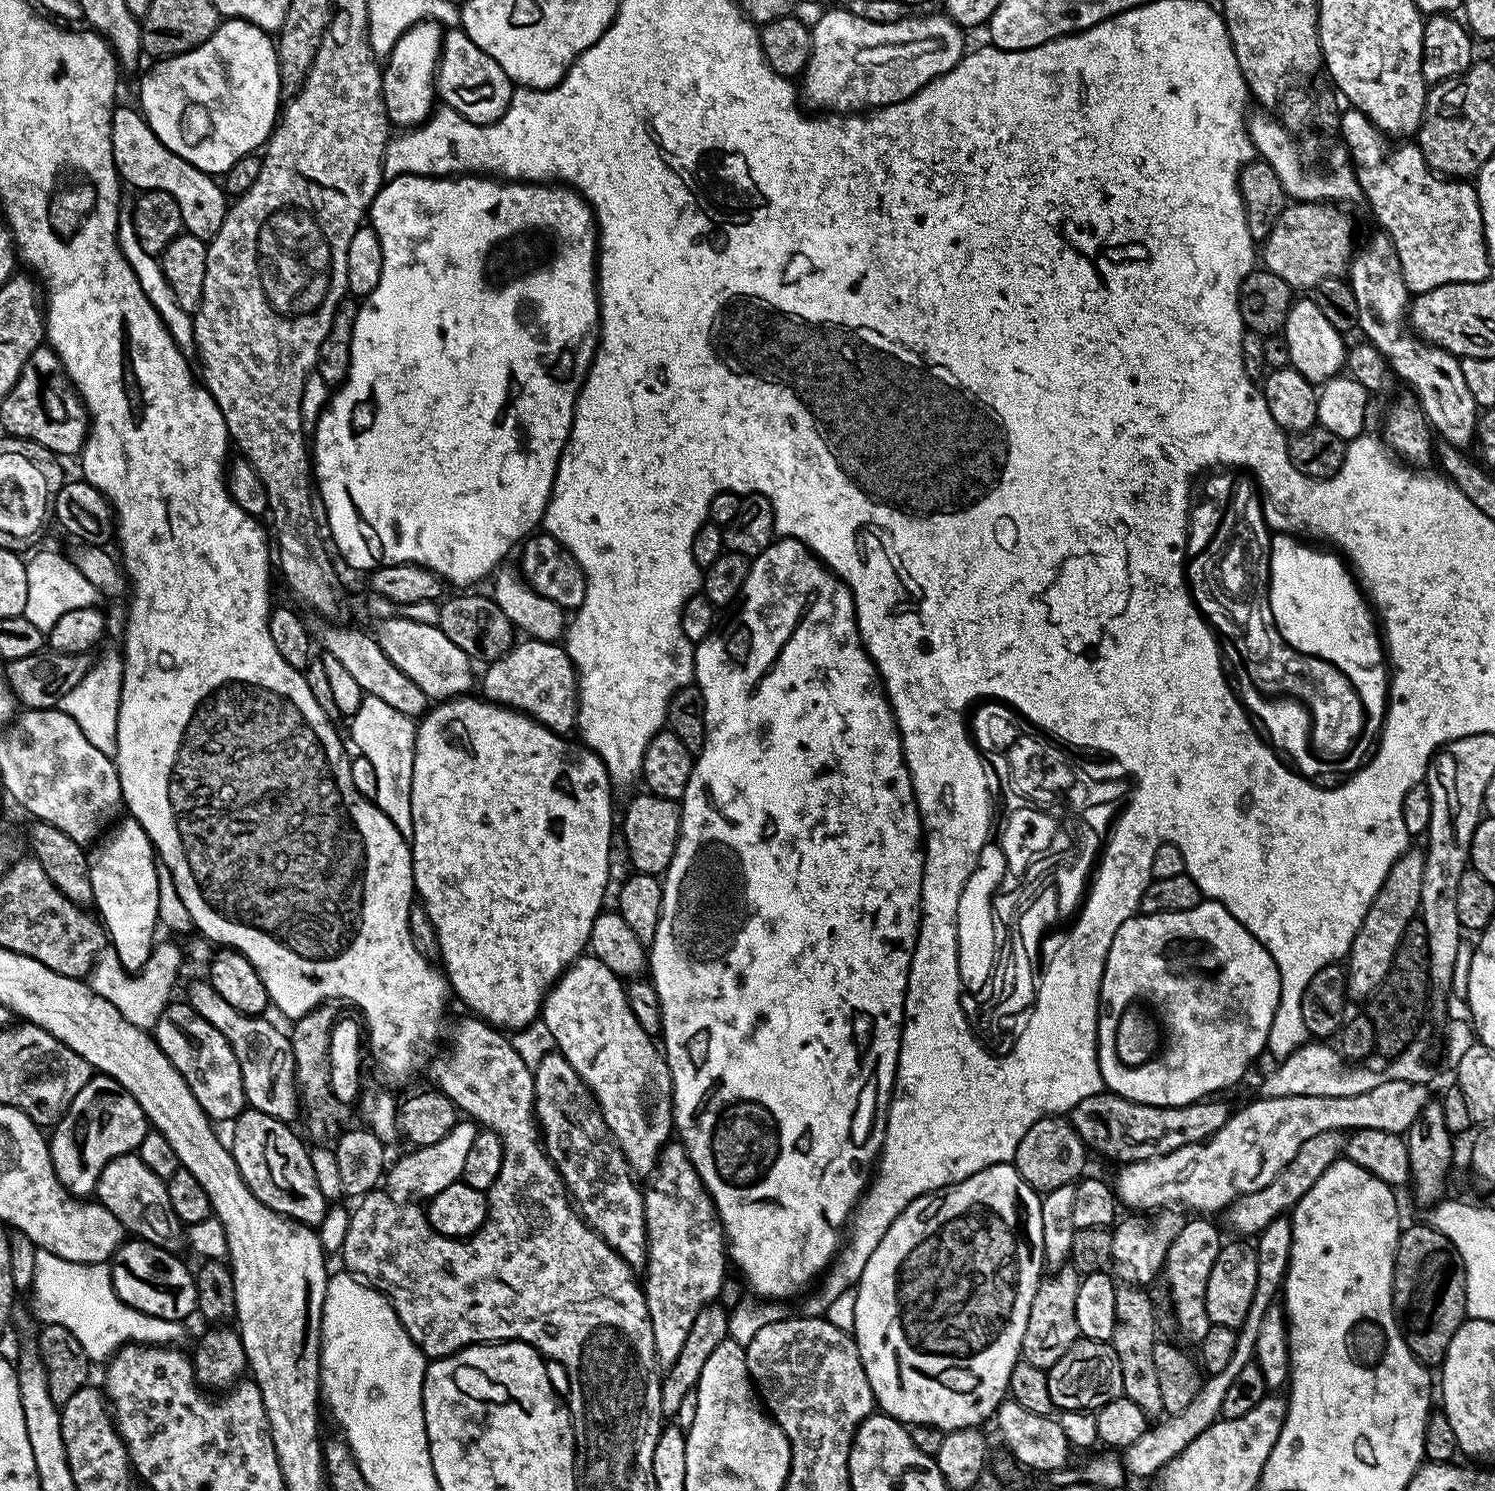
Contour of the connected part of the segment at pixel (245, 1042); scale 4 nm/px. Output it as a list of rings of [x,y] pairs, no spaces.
[[[202,978],[188,988],[187,1003],[202,1018],[206,1018],[228,1039],[236,1052],[238,1066],[242,1070],[244,1099],[259,1112],[268,1112],[285,1122],[298,1112],[298,1089],[296,1087],[296,1063],[292,1057],[292,1041],[276,1028],[271,1028],[266,1019],[239,1015],[213,990],[209,981]]]

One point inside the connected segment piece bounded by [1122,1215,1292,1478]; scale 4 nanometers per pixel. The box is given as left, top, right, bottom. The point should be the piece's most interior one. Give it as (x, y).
(1162, 1442)

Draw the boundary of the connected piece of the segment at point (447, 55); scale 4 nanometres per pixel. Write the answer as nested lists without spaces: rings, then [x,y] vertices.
[[[463,27],[449,28],[443,33],[440,45],[440,64],[436,67],[436,90],[439,99],[470,122],[492,124],[500,120],[512,101],[512,79],[465,34]]]

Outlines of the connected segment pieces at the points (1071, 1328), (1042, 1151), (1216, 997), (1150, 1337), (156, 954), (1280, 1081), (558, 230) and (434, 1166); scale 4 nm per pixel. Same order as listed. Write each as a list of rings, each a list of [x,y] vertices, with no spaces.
[[[1064,1266],[1041,1279],[1034,1294],[1034,1302],[1030,1302],[1030,1318],[1026,1322],[1026,1334],[1022,1334],[1020,1347],[1021,1357],[1030,1362],[1030,1366],[1045,1370],[1052,1368],[1054,1362],[1058,1362],[1058,1358],[1062,1358],[1062,1354],[1070,1350],[1072,1343],[1081,1339],[1078,1314],[1074,1314],[1081,1279],[1080,1273],[1071,1266]]]
[[[1063,1115],[1043,1116],[1026,1130],[1026,1138],[1018,1142],[1014,1163],[1018,1174],[1035,1192],[1047,1194],[1067,1184],[1076,1184],[1085,1175],[1084,1152],[1084,1139],[1074,1130],[1071,1119]]]
[[[1205,899],[1198,906],[1194,906],[1185,912],[1159,912],[1149,916],[1134,914],[1126,922],[1122,922],[1122,926],[1118,927],[1118,934],[1114,934],[1114,942],[1110,946],[1110,954],[1106,958],[1104,982],[1108,986],[1111,986],[1111,984],[1124,984],[1124,996],[1128,999],[1128,1002],[1139,1001],[1136,999],[1139,996],[1146,995],[1147,992],[1160,992],[1161,1013],[1159,1012],[1159,1015],[1161,1017],[1163,1017],[1162,1015],[1169,1016],[1172,1021],[1169,1022],[1168,1028],[1166,1024],[1166,1043],[1159,1054],[1153,1056],[1151,1060],[1146,1061],[1142,1066],[1126,1066],[1123,1064],[1116,1053],[1113,1016],[1108,1006],[1100,1009],[1101,1022],[1098,1026],[1097,1050],[1098,1066],[1100,1067],[1100,1073],[1104,1079],[1104,1087],[1107,1091],[1139,1104],[1162,1106],[1163,1108],[1177,1108],[1178,1106],[1193,1104],[1196,1100],[1211,1097],[1213,1094],[1223,1093],[1220,1092],[1223,1088],[1234,1087],[1247,1074],[1248,1067],[1252,1064],[1252,1059],[1259,1052],[1263,1053],[1267,1049],[1270,1026],[1274,1022],[1274,1014],[1280,1001],[1280,975],[1278,974],[1278,966],[1274,962],[1274,958],[1270,958],[1270,954],[1264,949],[1262,942],[1258,942],[1258,938],[1254,938],[1254,934],[1250,934],[1250,930],[1246,930],[1246,926],[1242,926],[1242,922],[1238,922],[1238,918],[1234,918],[1234,914],[1230,914],[1230,910],[1226,910],[1224,904],[1219,904],[1217,900],[1210,899]]]
[[[1120,1286],[1114,1298],[1114,1334],[1110,1341],[1118,1354],[1122,1366],[1122,1386],[1124,1397],[1134,1406],[1138,1406],[1149,1418],[1165,1415],[1162,1402],[1162,1390],[1158,1386],[1158,1366],[1154,1366],[1154,1346],[1158,1343],[1156,1336],[1156,1308],[1140,1286]]]
[[[159,941],[139,974],[129,974],[119,962],[118,952],[111,944],[106,944],[99,952],[95,965],[89,973],[88,982],[100,997],[105,998],[111,1005],[121,1010],[134,1008],[132,1021],[138,1027],[153,1029],[158,1018],[171,1003],[172,990],[176,984],[180,968],[184,960],[183,951],[170,943]]]
[[[1310,1040],[1298,1050],[1294,1052],[1294,1054],[1287,1057],[1287,1059],[1281,1061],[1276,1067],[1278,1067],[1270,1076],[1266,1077],[1262,1084],[1261,1095],[1263,1097],[1354,1097],[1355,1094],[1364,1094],[1367,1090],[1374,1090],[1377,1086],[1382,1086],[1383,1083],[1392,1081],[1397,1079],[1398,1072],[1395,1072],[1392,1068],[1386,1068],[1384,1070],[1376,1071],[1368,1066],[1368,1064],[1355,1064],[1352,1062],[1346,1063],[1344,1058],[1341,1056],[1339,1051],[1332,1045],[1332,1047],[1326,1045],[1329,1043],[1321,1042],[1318,1040]]]
[[[483,174],[451,178],[399,176],[392,180],[389,179],[374,198],[370,209],[370,227],[378,234],[378,242],[382,242],[382,278],[378,278],[378,286],[374,286],[374,290],[369,296],[363,297],[362,303],[358,307],[358,318],[354,322],[348,377],[331,393],[327,406],[315,420],[316,440],[314,436],[310,444],[311,451],[314,453],[314,484],[318,489],[318,500],[322,505],[323,515],[326,517],[326,528],[330,533],[330,540],[334,548],[334,543],[336,543],[335,551],[338,556],[338,551],[340,551],[341,558],[352,568],[371,570],[391,564],[420,564],[432,572],[437,572],[449,585],[476,584],[483,576],[491,577],[496,569],[507,561],[504,559],[507,558],[508,551],[512,547],[515,549],[521,541],[537,531],[538,525],[543,521],[544,511],[548,509],[548,499],[552,496],[554,478],[560,465],[560,455],[568,441],[568,432],[572,428],[576,399],[580,393],[580,387],[584,384],[588,367],[592,365],[592,360],[596,357],[596,345],[600,342],[600,295],[596,292],[596,258],[598,255],[596,215],[576,189],[561,186],[556,182],[541,182],[539,184],[501,182],[499,179],[489,178]]]
[[[460,1120],[454,1125],[446,1136],[439,1142],[431,1143],[430,1146],[417,1148],[412,1153],[404,1155],[387,1169],[384,1182],[387,1191],[400,1200],[420,1198],[429,1200],[441,1193],[442,1190],[460,1180],[463,1163],[466,1162],[467,1152],[470,1145],[477,1138],[480,1131],[479,1125],[472,1120]]]

